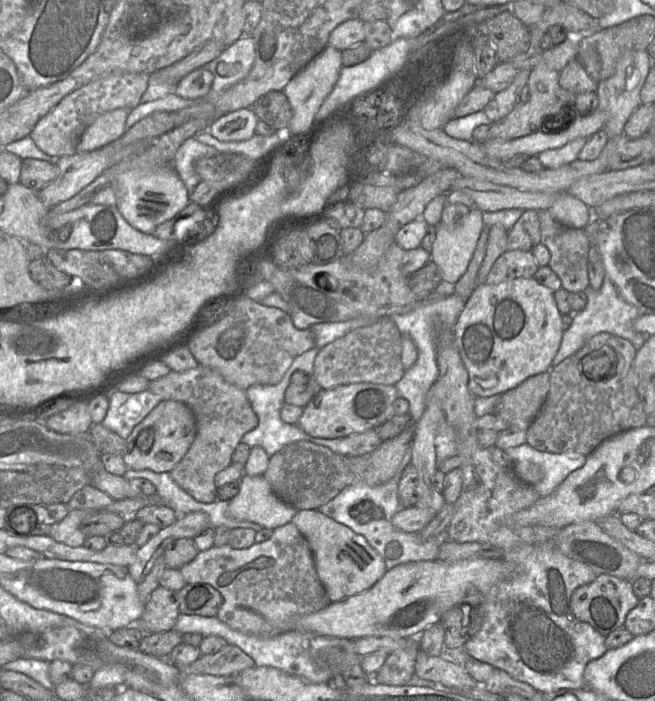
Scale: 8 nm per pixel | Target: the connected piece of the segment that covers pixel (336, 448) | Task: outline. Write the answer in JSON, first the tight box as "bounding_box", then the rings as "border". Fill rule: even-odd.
{"bounding_box":[241,347,348,457],"border":[[[313,347],[310,350],[307,350],[305,353],[296,357],[292,362],[283,378],[275,385],[261,385],[255,384],[250,386],[246,390],[247,398],[251,404],[251,407],[258,418],[258,425],[251,431],[245,433],[241,439],[242,443],[246,443],[250,448],[255,446],[262,447],[269,457],[276,454],[280,451],[285,445],[296,442],[296,441],[310,441],[315,444],[324,446],[329,448],[336,454],[347,455],[348,452],[344,451],[343,443],[345,441],[344,438],[333,438],[333,439],[325,439],[325,438],[316,438],[308,435],[304,432],[298,425],[292,425],[285,423],[280,418],[280,410],[284,404],[284,396],[286,389],[290,385],[290,379],[293,373],[297,370],[301,370],[306,373],[309,377],[313,375],[313,366],[316,355],[320,351],[319,348]]]}

